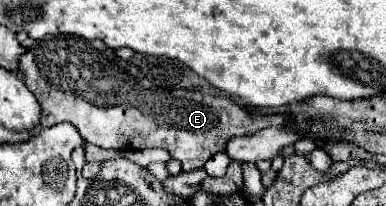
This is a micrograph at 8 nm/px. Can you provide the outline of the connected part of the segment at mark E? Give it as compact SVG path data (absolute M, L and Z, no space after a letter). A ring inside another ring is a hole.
M47 35L41 41L37 41L33 47L29 47L19 57L19 69L17 73L23 77L27 89L37 97L41 105L41 125L53 127L61 121L69 121L75 125L81 133L81 137L87 143L93 143L103 149L149 149L149 147L161 147L167 149L173 159L181 163L183 171L203 169L207 159L215 155L217 151L225 151L225 143L233 137L241 135L255 135L257 131L277 125L285 125L283 115L251 115L251 127L249 127L249 113L239 103L221 97L221 95L207 95L199 91L187 91L179 89L177 93L171 91L171 103L161 101L157 97L155 85L141 75L141 71L131 65L129 61L123 61L115 55L113 49L109 49L103 41L87 41L75 35ZM43 83L55 83L49 87L49 91L43 91Z

